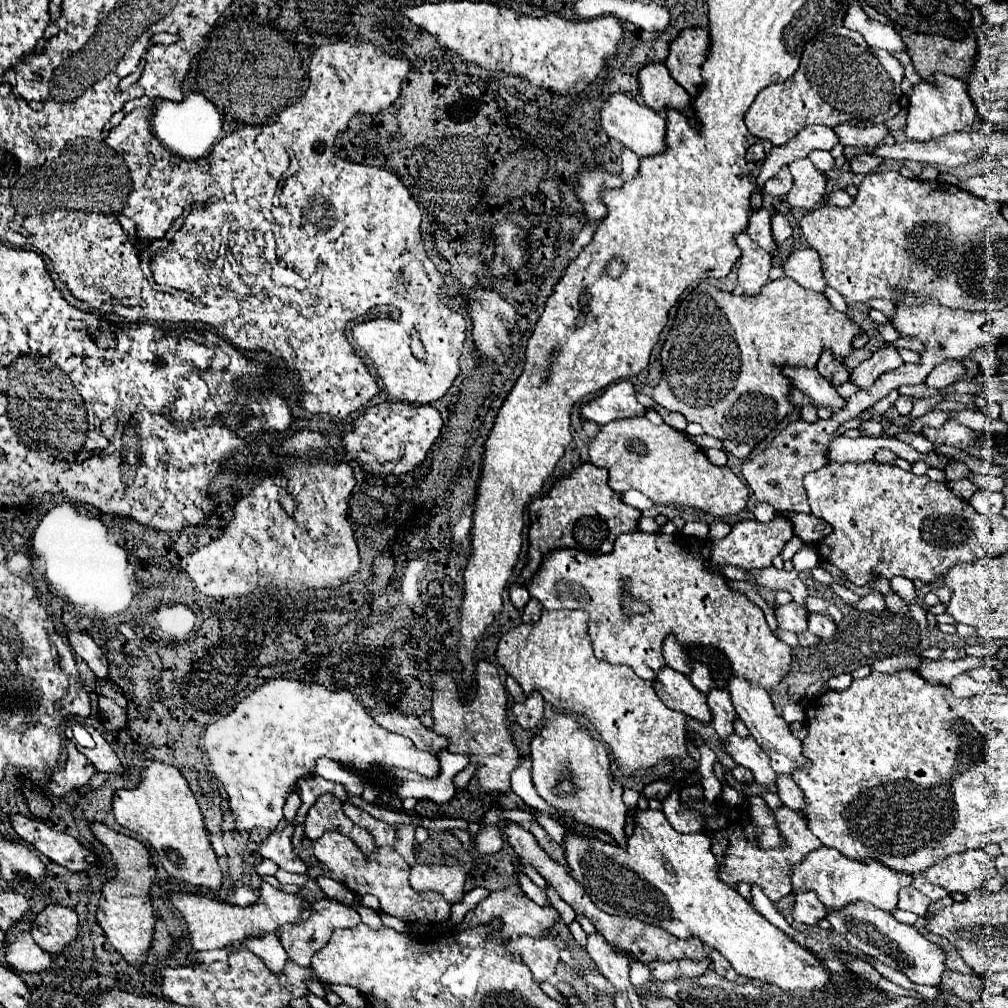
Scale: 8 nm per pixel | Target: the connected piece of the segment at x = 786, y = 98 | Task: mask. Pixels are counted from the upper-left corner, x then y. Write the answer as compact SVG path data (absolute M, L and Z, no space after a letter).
M800 64L792 78L780 84L770 84L756 96L744 116L744 122L754 136L770 140L774 146L784 146L810 124L822 124L832 128L842 122L852 124L852 116L844 116L844 112L832 112L832 104L824 104L824 100L820 100L820 92L816 92L816 88L812 88L812 80L808 80L808 68Z

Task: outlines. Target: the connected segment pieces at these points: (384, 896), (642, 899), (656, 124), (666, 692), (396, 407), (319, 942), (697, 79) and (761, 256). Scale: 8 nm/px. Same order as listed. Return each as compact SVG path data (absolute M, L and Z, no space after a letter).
M350 802L344 804L344 812L354 824L366 828L374 836L380 850L376 854L372 854L370 858L364 858L364 854L360 852L360 848L356 848L356 844L352 840L348 840L346 836L338 834L338 832L326 832L324 836L320 836L314 842L314 856L318 858L318 862L322 862L352 892L362 894L362 896L374 894L380 900L382 912L386 912L386 914L392 914L407 924L415 923L415 921L427 925L444 923L444 920L450 916L450 902L438 892L430 892L430 890L416 892L410 886L410 882L408 882L410 866L394 850L394 842L398 838L396 828L382 822L382 820L376 820L374 816L364 812L360 806L354 806Z
M634 810L634 834L626 840L626 848L568 830L564 836L564 852L572 878L586 888L586 892L600 908L630 910L630 916L648 924L656 924L672 932L676 938L700 936L706 946L722 952L722 956L726 956L738 974L776 984L782 990L814 990L824 988L828 982L826 968L816 956L798 946L782 930L772 926L734 888L720 884L716 876L716 858L710 852L710 840L706 834L678 834L660 810Z
M610 94L602 106L602 128L606 130L606 134L614 140L618 140L620 144L624 144L626 148L630 148L632 152L636 152L640 158L648 156L648 154L660 154L666 144L664 144L664 136L666 136L666 118L648 108L642 102L636 102L632 98L628 98L626 94Z
M662 666L658 670L654 680L654 690L668 708L680 710L686 716L696 718L700 722L712 720L706 704L706 694L698 692L684 674L672 670L670 666Z
M382 402L354 422L354 430L342 434L348 460L356 462L374 476L406 474L414 470L432 448L442 430L442 418L432 406L410 406L404 402Z
M320 898L320 900L314 900L310 904L310 916L306 920L300 920L298 924L292 924L288 930L282 930L278 934L278 940L284 946L284 950L288 952L288 956L292 958L292 962L296 962L298 966L308 966L312 954L326 946L326 942L330 940L330 932L334 928L356 926L358 922L360 922L360 916L354 908L344 906L344 904L340 904L336 900L330 900L330 898Z
M686 28L670 42L670 52L664 60L664 66L670 70L670 76L690 94L696 96L698 86L702 84L700 64L708 52L710 36L704 28Z
M740 232L736 234L736 244L742 250L740 256L740 266L738 266L738 284L742 286L744 294L756 296L764 284L768 284L768 272L772 268L770 264L770 254L754 244L754 240L746 234Z

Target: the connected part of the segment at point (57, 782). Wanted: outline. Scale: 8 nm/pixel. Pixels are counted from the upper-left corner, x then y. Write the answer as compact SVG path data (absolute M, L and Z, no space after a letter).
M66 742L66 752L68 752L68 758L66 758L64 766L60 766L58 772L52 772L50 780L46 784L48 790L56 796L64 796L66 792L70 792L74 788L84 786L96 772L92 768L92 764L88 764L88 760L76 750L76 746L72 742Z

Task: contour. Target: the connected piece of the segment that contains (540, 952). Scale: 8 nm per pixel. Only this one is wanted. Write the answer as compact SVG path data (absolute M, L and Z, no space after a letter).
M520 936L518 940L508 940L506 946L510 952L520 954L524 964L532 970L534 980L540 984L544 980L554 978L560 946L566 948L566 942L562 938L526 938L526 936Z

